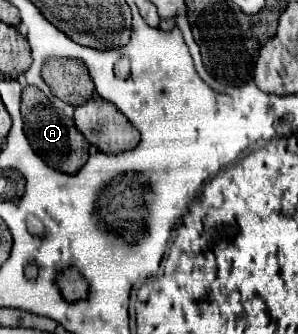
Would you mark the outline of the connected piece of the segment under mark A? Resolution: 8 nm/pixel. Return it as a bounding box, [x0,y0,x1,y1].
[22,87,90,175]

